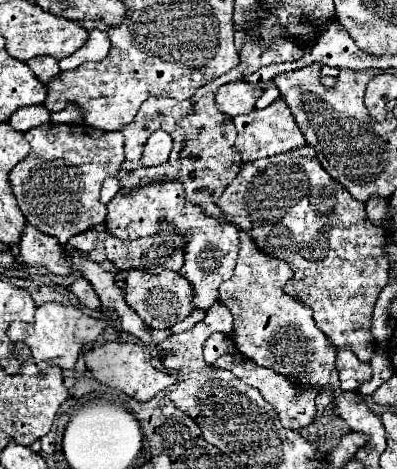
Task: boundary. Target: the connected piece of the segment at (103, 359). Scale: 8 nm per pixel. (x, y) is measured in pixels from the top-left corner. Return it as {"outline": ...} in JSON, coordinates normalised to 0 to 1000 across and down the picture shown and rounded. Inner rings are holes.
{"outline":[[[262,731],[252,740],[237,740],[227,748],[212,753],[212,765],[217,765],[217,778],[222,787],[232,791],[232,800],[272,821],[272,825],[287,825],[348,855],[378,855],[398,834],[418,829],[418,825],[433,825],[448,804],[433,800],[433,795],[418,795],[418,791],[403,791],[393,783],[383,783],[383,774],[363,761],[363,748],[353,736],[343,731]]]}

